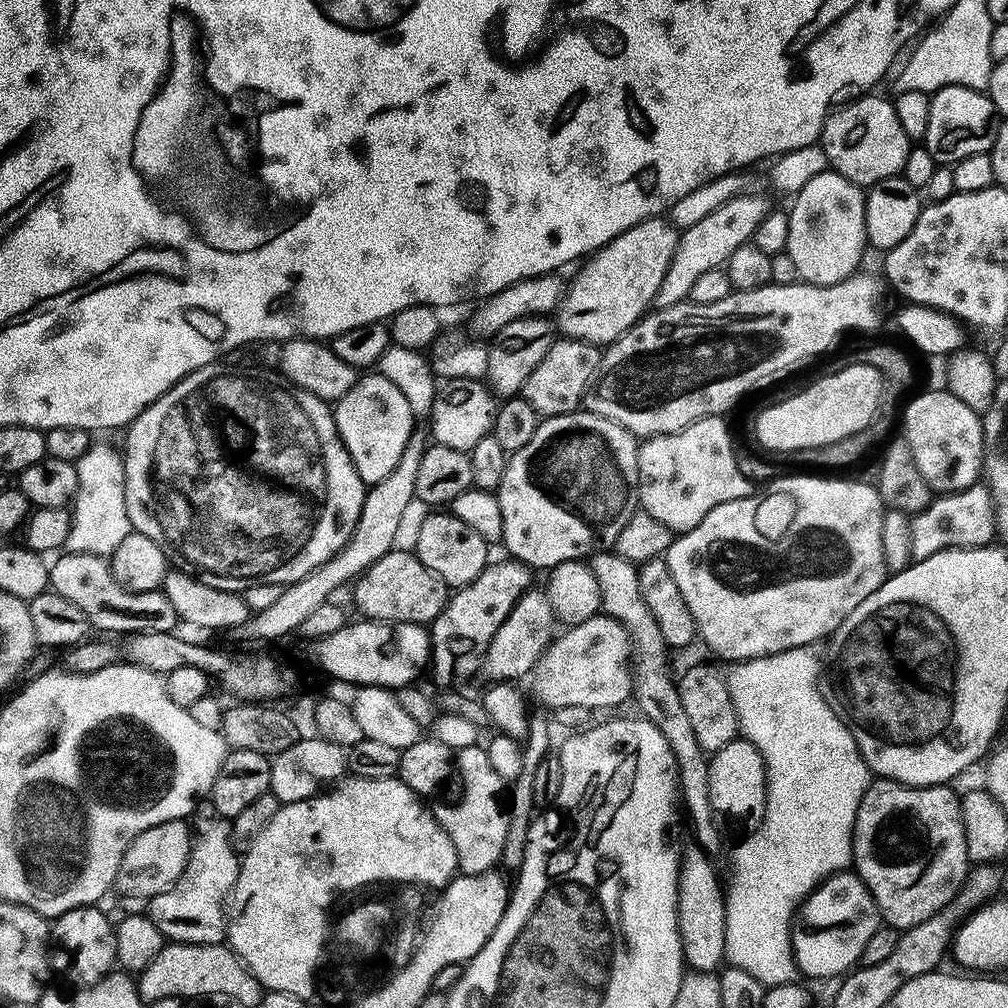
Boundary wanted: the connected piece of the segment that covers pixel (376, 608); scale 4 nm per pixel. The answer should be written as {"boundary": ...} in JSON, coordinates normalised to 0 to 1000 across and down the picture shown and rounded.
{"boundary":[[[412,547],[383,549],[371,558],[348,580],[349,595],[360,614],[391,618],[428,620],[444,600],[446,584],[413,552]]]}

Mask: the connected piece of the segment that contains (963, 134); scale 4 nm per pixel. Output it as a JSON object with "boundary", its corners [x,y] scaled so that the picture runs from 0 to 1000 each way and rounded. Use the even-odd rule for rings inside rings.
{"boundary":[[[943,83],[924,92],[922,121],[915,145],[928,157],[930,164],[945,165],[962,154],[982,152],[987,143],[990,112],[979,90]]]}

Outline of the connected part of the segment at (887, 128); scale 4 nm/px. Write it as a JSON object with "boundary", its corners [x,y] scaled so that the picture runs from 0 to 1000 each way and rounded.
{"boundary":[[[854,93],[821,112],[812,143],[821,158],[822,168],[854,185],[894,174],[899,165],[903,140],[888,112],[884,98],[870,93]]]}

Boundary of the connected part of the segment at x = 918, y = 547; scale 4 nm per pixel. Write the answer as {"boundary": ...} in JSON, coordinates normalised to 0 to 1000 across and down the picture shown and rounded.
{"boundary":[[[969,478],[963,480],[958,486],[938,488],[930,491],[919,502],[919,506],[908,509],[903,518],[903,550],[906,557],[923,554],[923,550],[931,550],[939,544],[973,544],[976,540],[985,539],[988,532],[988,511],[986,510],[986,498],[979,479]]]}

